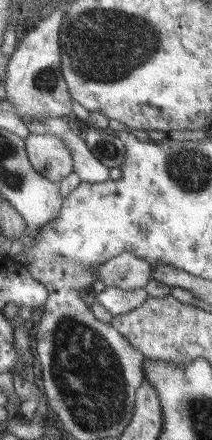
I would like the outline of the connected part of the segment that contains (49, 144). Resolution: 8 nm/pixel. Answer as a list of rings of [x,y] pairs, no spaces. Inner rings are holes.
[[[29,134],[25,138],[25,152],[31,166],[55,184],[71,172],[71,150],[67,150],[57,136]]]

